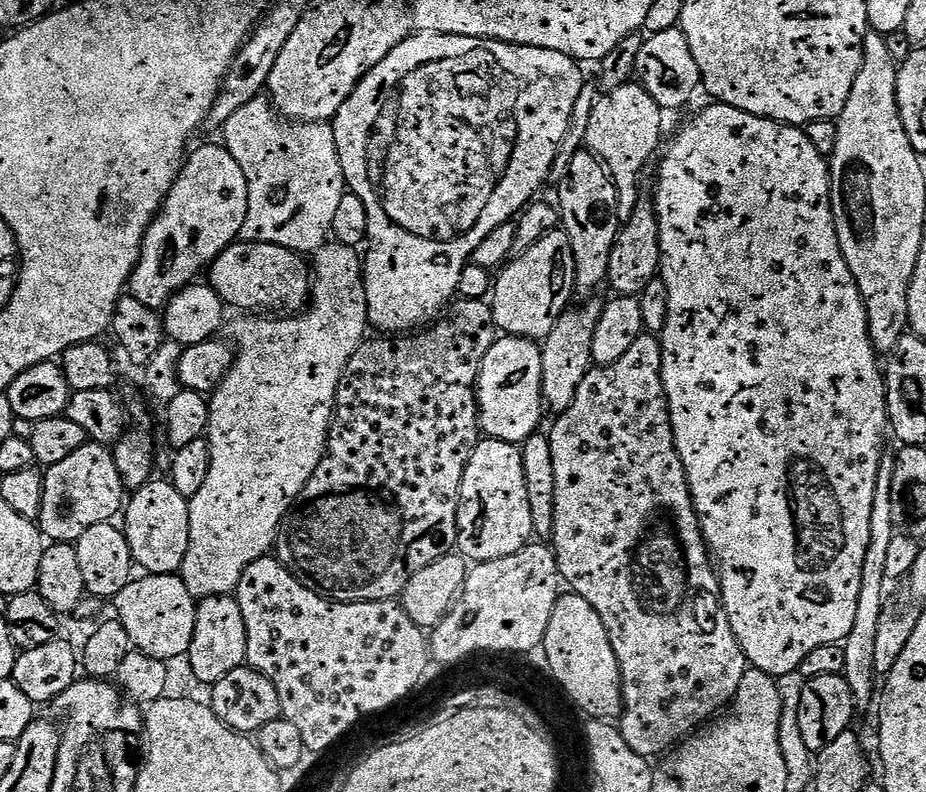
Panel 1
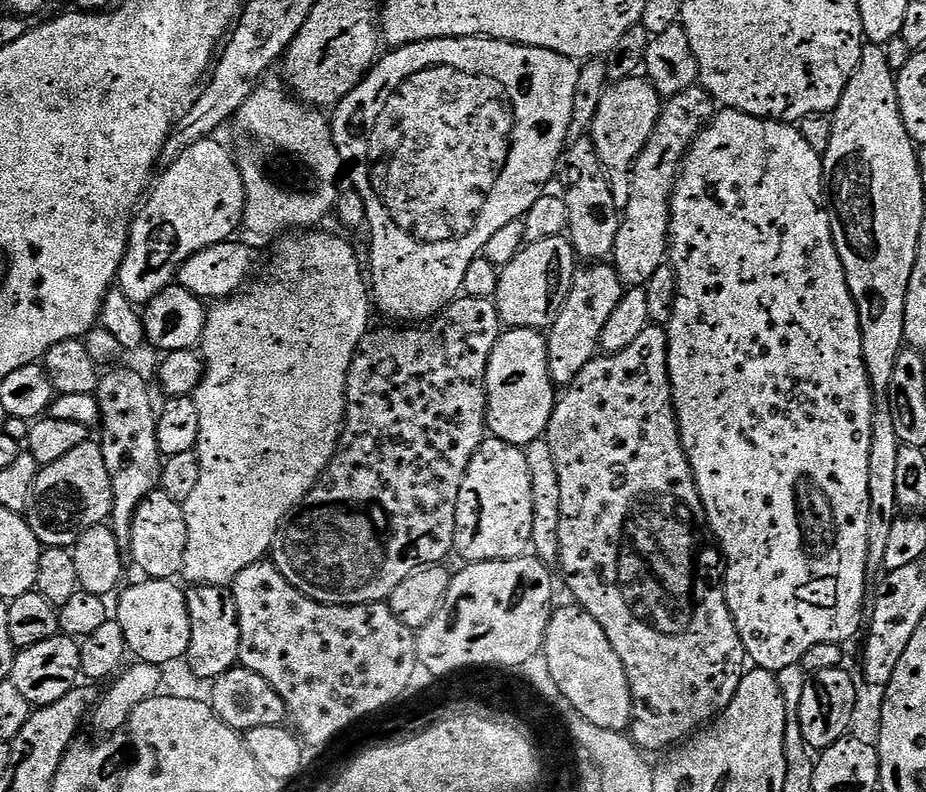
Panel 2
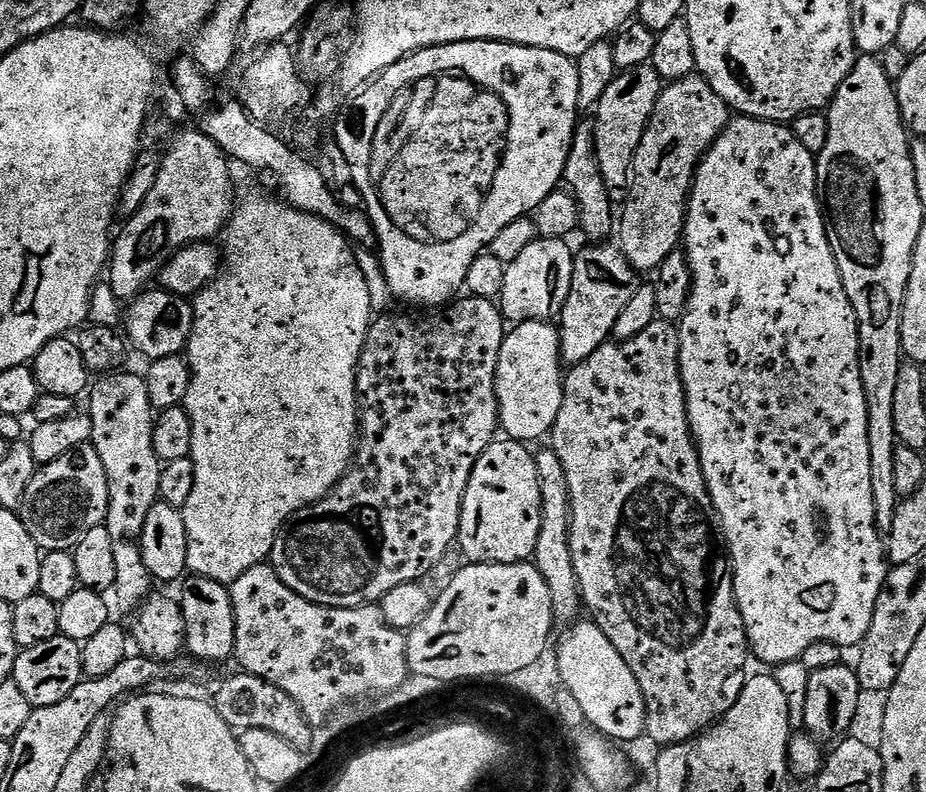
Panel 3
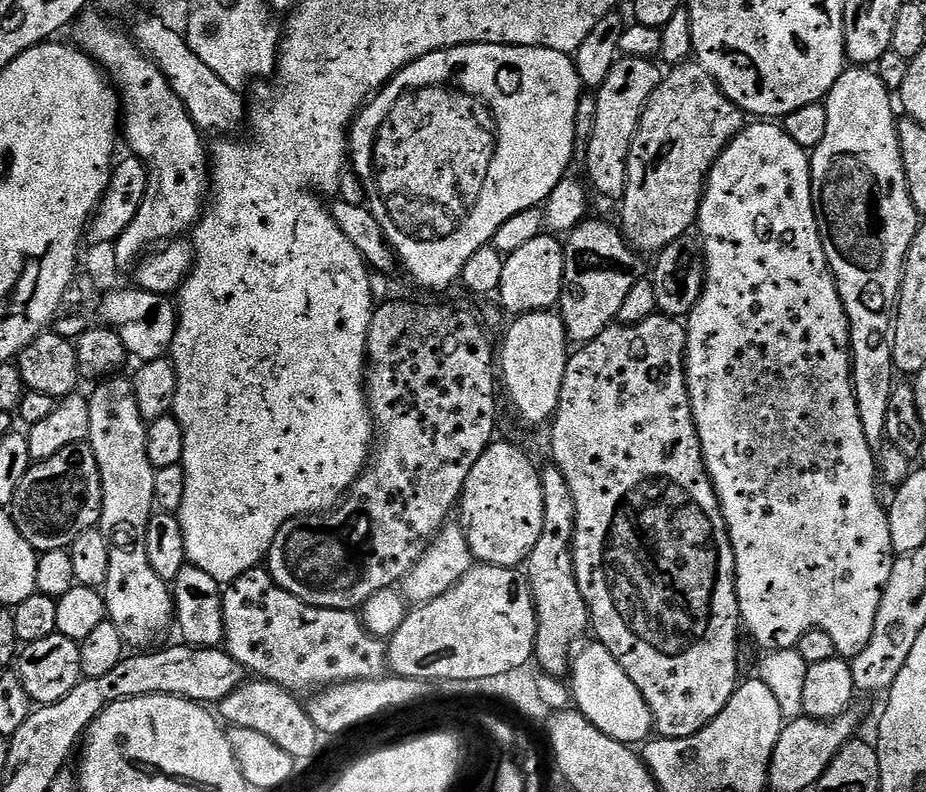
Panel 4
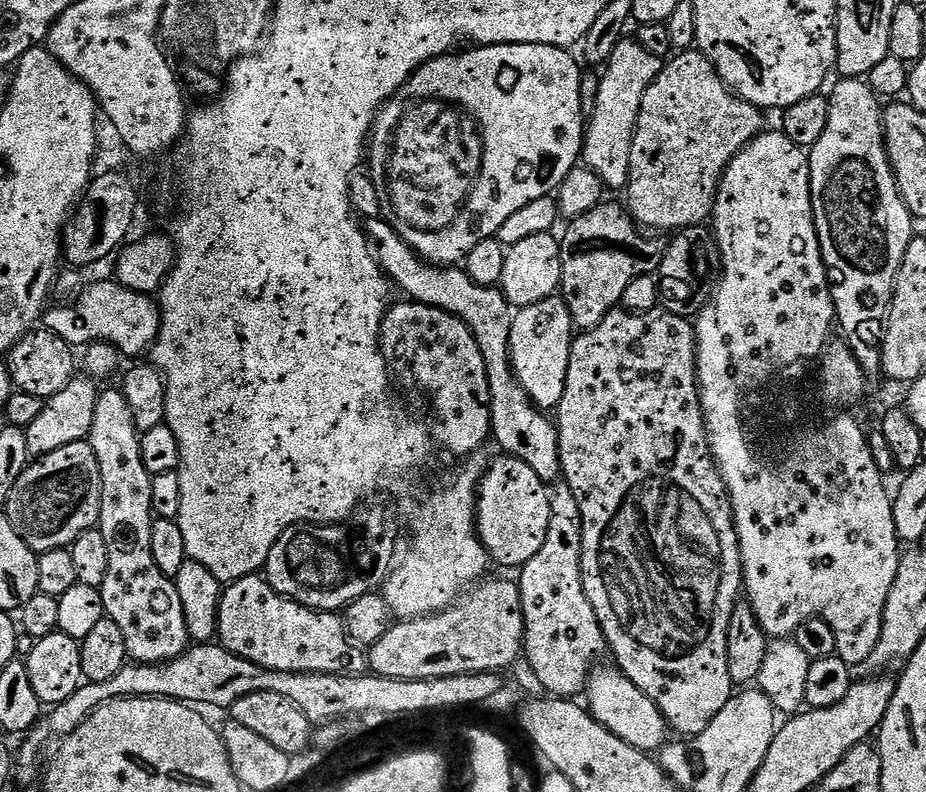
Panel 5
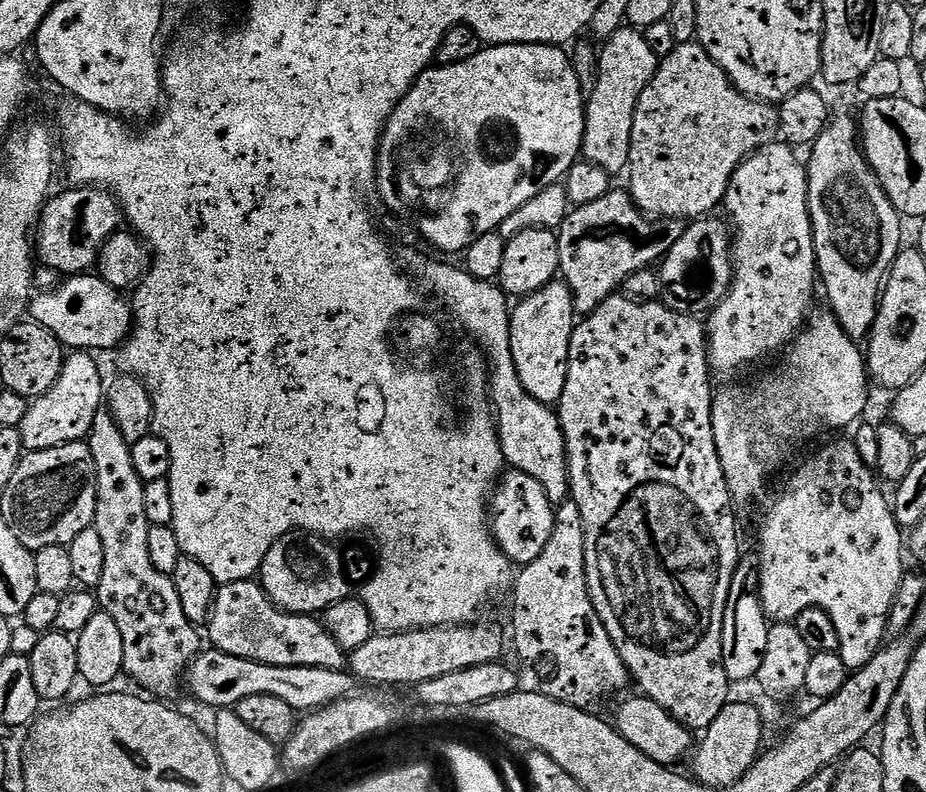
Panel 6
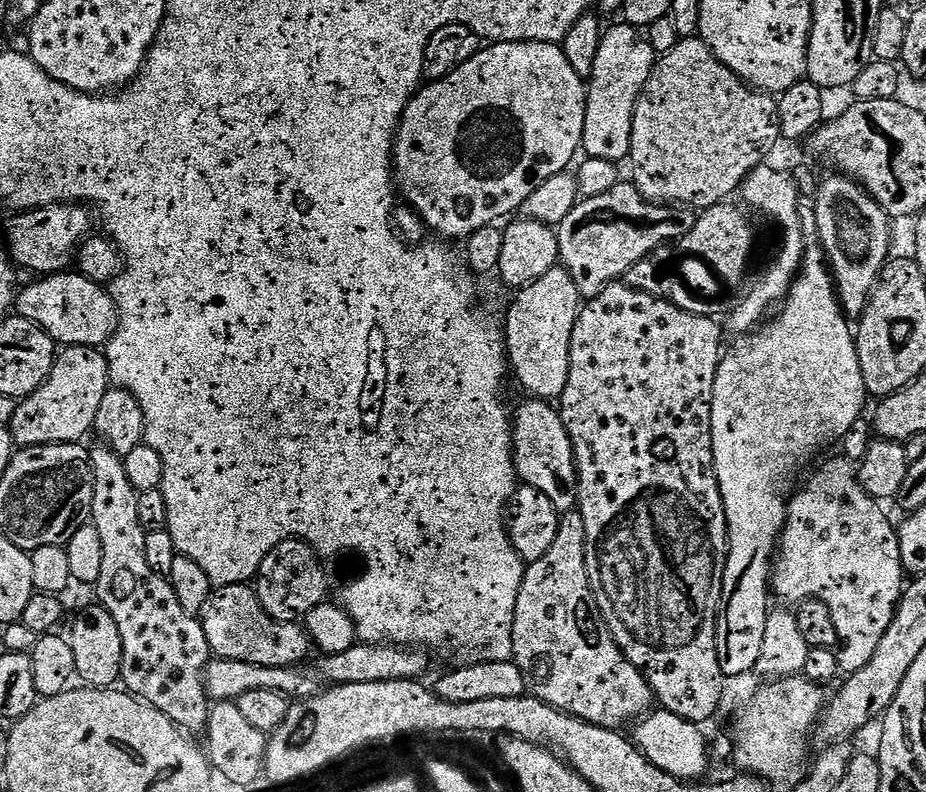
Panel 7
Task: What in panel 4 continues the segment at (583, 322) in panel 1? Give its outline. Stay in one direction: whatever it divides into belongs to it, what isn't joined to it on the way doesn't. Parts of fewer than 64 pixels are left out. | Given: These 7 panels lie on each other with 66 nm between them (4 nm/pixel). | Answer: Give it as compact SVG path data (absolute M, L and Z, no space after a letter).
M589 218L578 225L573 232L567 233L564 244L564 285L558 311L568 339L573 345L589 344L602 330L611 328L622 310L622 302L626 302L626 294L634 290L634 286L642 279L640 272L641 257L630 247L624 233L615 223L607 224L604 220Z

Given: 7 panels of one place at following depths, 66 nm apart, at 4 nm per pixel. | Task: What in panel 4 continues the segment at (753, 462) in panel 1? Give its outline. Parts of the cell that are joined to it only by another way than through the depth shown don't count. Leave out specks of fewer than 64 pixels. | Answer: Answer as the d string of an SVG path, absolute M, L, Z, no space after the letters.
M748 122L735 138L724 148L724 153L714 162L714 166L708 171L708 178L704 190L704 197L700 203L700 215L698 217L698 239L704 250L704 289L694 306L694 310L686 318L686 331L688 333L688 350L684 354L684 370L688 374L688 397L692 403L692 420L696 423L700 449L704 455L704 465L708 471L708 477L720 500L720 509L724 515L724 521L730 534L730 542L736 559L736 596L740 607L740 618L745 633L752 635L754 643L764 652L777 652L787 648L795 648L796 643L802 638L804 632L817 628L826 630L830 638L834 638L834 646L837 653L844 658L853 658L866 648L874 633L875 618L878 617L879 603L882 602L883 591L890 579L890 572L894 559L892 543L890 542L890 526L888 525L888 514L885 505L880 505L880 496L876 493L876 482L878 484L878 460L874 455L874 449L866 442L866 434L862 431L862 418L858 418L858 402L852 385L852 343L850 342L850 326L846 318L846 310L842 306L842 298L838 294L836 280L826 258L826 250L822 246L822 238L816 221L816 211L812 201L812 161L809 153L786 130L776 122Z

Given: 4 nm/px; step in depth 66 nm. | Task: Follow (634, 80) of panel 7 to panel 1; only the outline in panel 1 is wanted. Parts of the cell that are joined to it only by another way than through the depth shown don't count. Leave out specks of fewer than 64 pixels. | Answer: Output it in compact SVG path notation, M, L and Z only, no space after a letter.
M639 82L618 86L618 90L604 92L594 106L590 126L587 127L585 145L587 151L595 155L605 165L613 182L616 184L617 198L619 200L617 212L621 221L628 220L630 214L636 209L638 199L636 187L640 184L640 175L643 174L644 167L648 164L648 159L655 154L656 147L660 144L660 135L664 132L664 116L665 113L658 106L658 102L654 102L654 98L650 98L648 91Z

